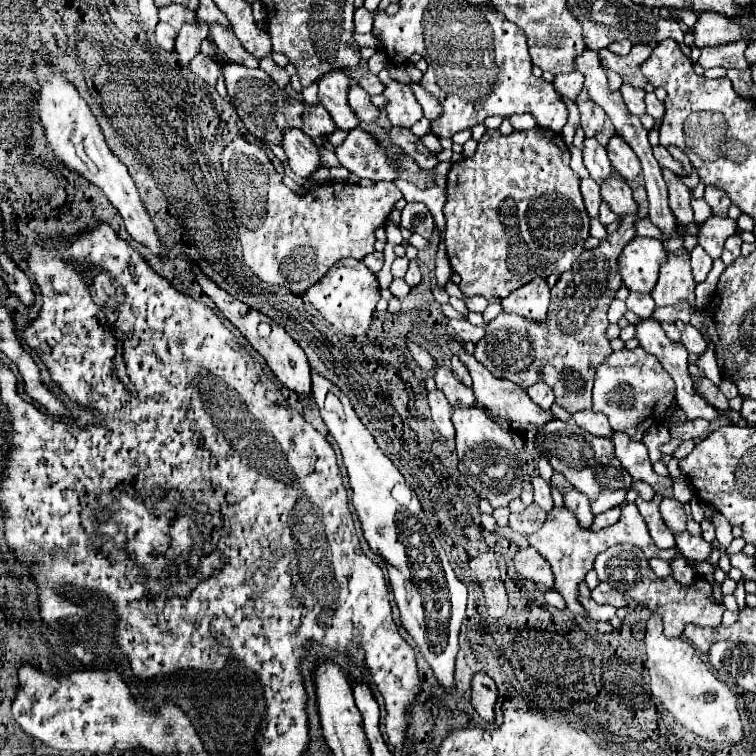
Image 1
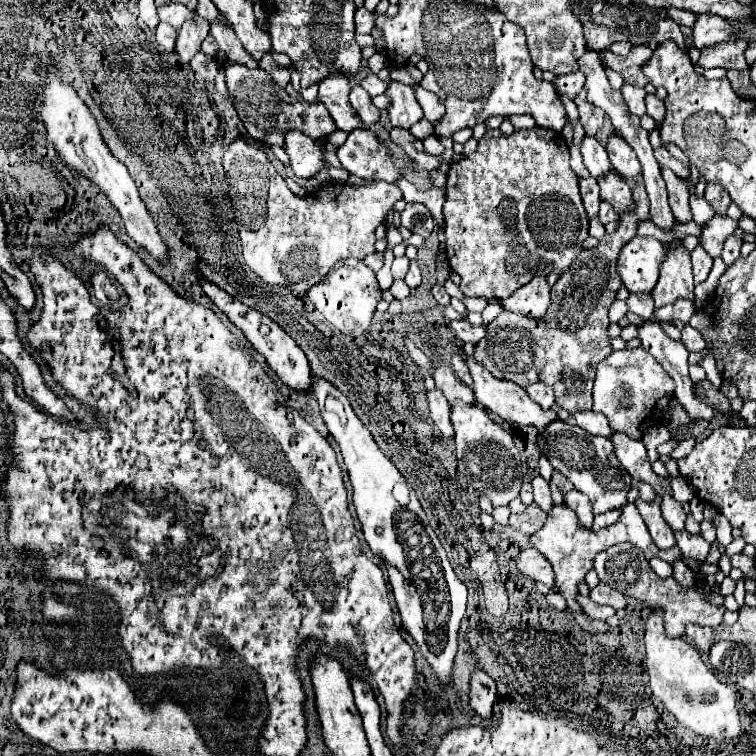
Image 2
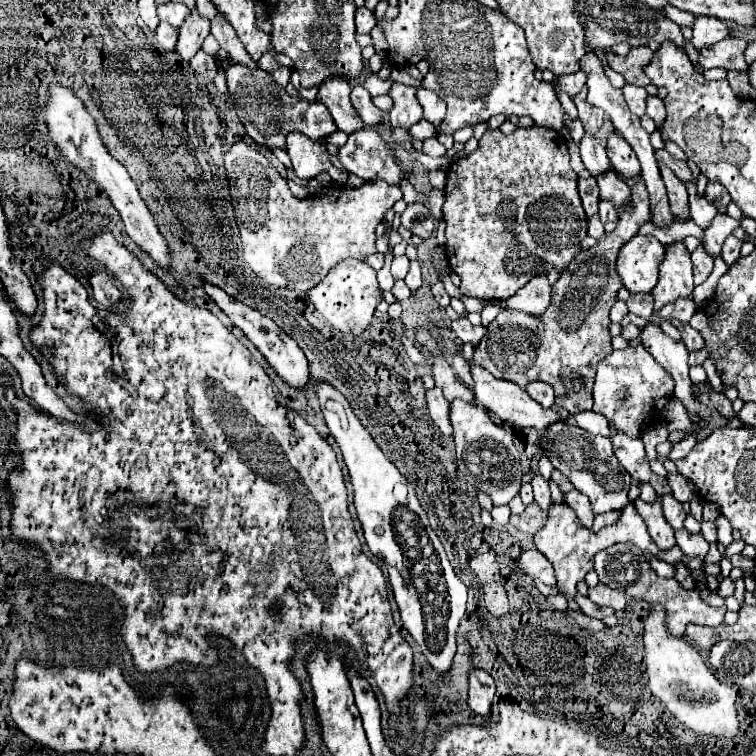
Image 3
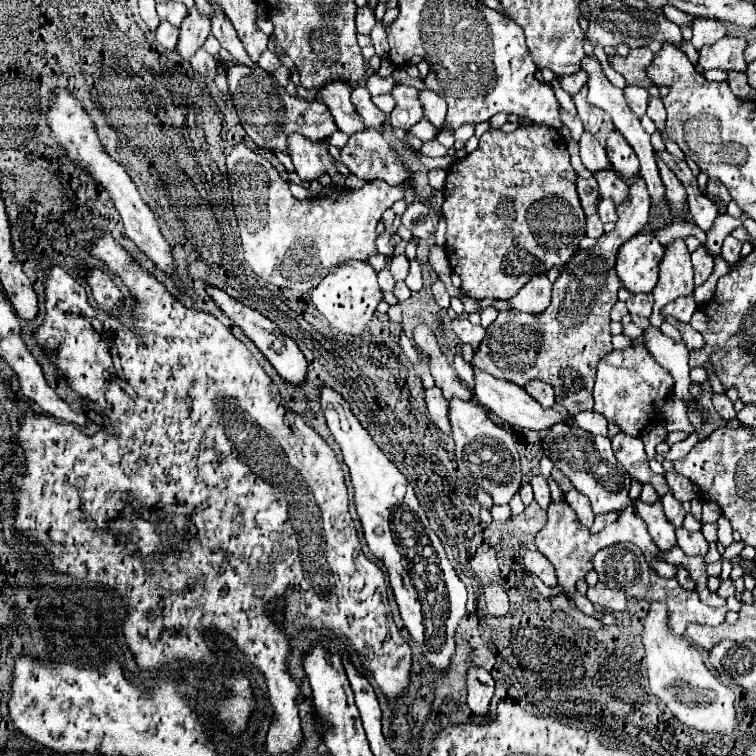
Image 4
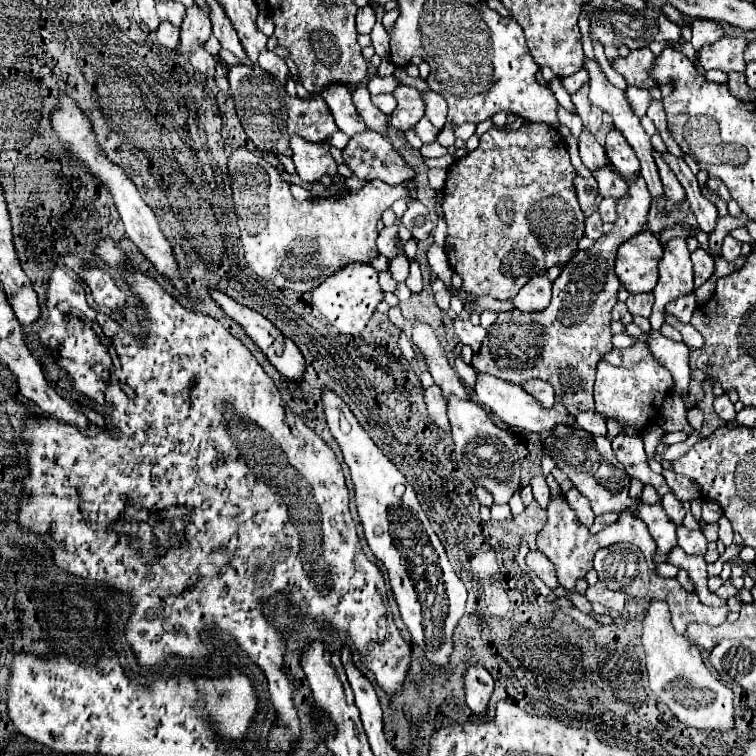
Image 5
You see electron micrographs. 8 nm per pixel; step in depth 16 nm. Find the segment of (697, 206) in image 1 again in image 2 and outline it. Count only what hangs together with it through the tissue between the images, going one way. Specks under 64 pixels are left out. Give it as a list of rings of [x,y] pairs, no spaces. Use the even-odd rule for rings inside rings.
[[[688,186],[688,192],[690,192],[690,208],[692,208],[692,218],[698,226],[704,226],[708,224],[708,220],[712,218],[714,214],[714,208],[704,200],[704,198],[698,198],[694,196],[696,194],[696,186]]]

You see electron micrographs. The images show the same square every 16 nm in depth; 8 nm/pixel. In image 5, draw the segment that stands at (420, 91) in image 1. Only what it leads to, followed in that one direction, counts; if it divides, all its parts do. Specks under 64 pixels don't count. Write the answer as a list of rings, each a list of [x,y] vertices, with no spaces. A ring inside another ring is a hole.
[[[424,92],[424,102],[428,104],[428,108],[426,108],[426,118],[428,118],[437,129],[442,130],[447,118],[447,102],[442,96],[436,96],[436,92]]]

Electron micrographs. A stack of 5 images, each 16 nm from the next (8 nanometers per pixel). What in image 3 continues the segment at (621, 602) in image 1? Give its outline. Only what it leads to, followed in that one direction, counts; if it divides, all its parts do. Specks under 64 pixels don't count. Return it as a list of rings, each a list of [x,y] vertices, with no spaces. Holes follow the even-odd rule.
[[[598,582],[594,588],[588,588],[588,598],[598,606],[610,606],[614,610],[624,610],[624,606],[626,606],[624,592],[612,590],[602,582]]]

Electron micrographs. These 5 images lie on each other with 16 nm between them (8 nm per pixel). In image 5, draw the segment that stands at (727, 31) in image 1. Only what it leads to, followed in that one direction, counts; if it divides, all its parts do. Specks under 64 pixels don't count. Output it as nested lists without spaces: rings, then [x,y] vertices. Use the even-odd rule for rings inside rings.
[[[692,20],[692,46],[694,50],[700,50],[704,44],[714,44],[722,34],[724,28],[720,24],[712,24],[712,20]]]

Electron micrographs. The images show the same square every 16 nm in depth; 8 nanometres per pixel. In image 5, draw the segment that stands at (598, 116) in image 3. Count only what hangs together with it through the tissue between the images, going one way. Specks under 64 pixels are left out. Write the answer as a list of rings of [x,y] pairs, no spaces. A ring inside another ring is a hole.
[[[584,84],[576,94],[572,94],[572,102],[576,106],[578,116],[584,122],[584,128],[588,128],[592,134],[596,134],[602,124],[602,108],[588,102],[588,90],[590,90],[588,84]]]

